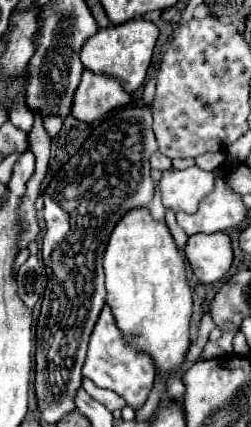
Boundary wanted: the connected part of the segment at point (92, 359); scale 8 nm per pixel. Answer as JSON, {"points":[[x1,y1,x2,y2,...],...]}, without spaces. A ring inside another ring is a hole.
{"points":[[104,305,102,313,100,313,96,325,94,325,94,331,90,335,90,345,88,345,88,355,86,355,82,375,92,379,94,385,118,393,132,407,142,407,146,402,150,389,152,389,154,375,156,375,152,357,148,353,138,351,136,347,128,345,128,341,124,339,122,331,118,329,118,325,114,321,110,305]]}

